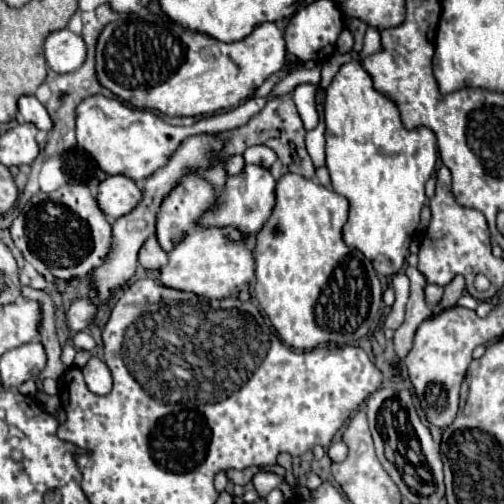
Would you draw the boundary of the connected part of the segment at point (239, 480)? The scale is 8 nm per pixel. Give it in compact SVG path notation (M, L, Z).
M230 469L226 475L228 475L228 479L234 483L234 485L246 485L246 483L250 483L252 481L252 477L254 477L254 473L256 473L258 469L246 469L246 471L236 471L236 469Z

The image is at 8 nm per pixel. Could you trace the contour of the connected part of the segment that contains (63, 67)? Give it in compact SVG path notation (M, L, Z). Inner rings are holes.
M68 27L52 31L44 45L46 61L56 73L70 73L86 59L86 43L82 35L72 33Z

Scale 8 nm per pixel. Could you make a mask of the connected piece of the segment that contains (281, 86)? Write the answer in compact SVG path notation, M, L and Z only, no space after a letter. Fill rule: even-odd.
M316 61L298 63L296 71L292 71L286 79L282 79L282 81L274 87L272 97L288 93L288 91L292 91L296 85L300 85L300 83L314 83L314 85L320 83L320 65L318 65Z

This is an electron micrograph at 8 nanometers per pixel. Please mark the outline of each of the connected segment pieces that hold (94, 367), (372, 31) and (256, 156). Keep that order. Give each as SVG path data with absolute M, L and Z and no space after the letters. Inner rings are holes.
M92 357L86 367L82 369L84 373L84 379L86 379L86 385L92 393L98 393L98 395L106 395L110 393L112 389L112 373L108 369L108 365L100 359L100 357Z
M368 27L362 53L376 53L378 49L380 49L380 31L378 31L378 27Z
M252 145L250 149L246 149L244 159L246 159L246 163L254 163L254 165L262 165L262 167L270 169L272 163L276 161L276 153L266 145Z

